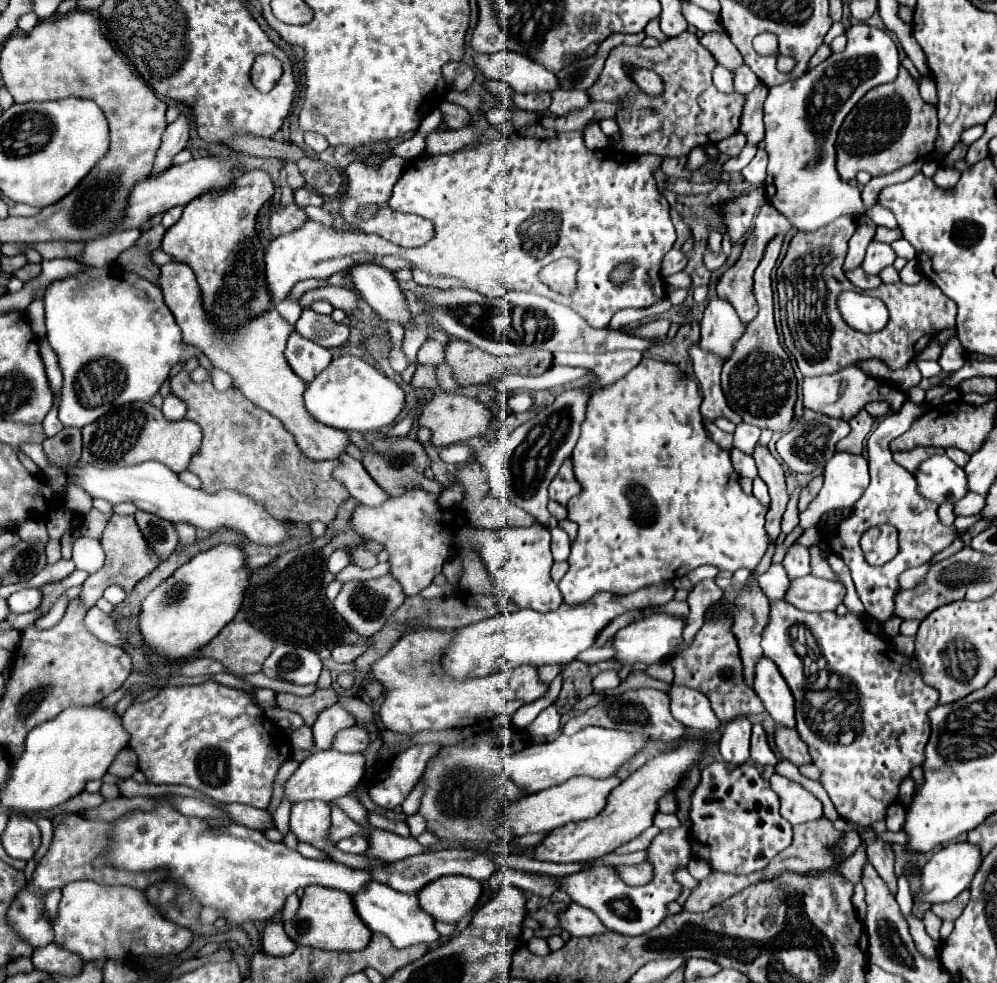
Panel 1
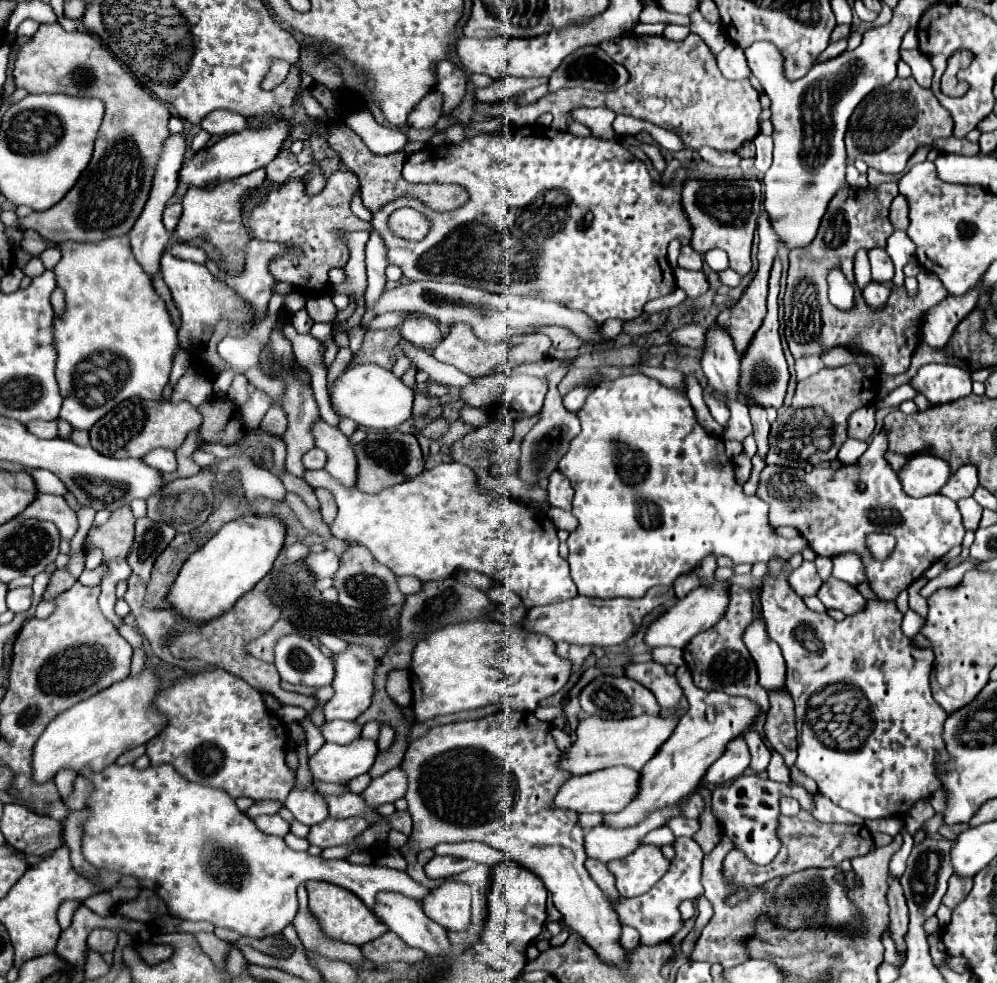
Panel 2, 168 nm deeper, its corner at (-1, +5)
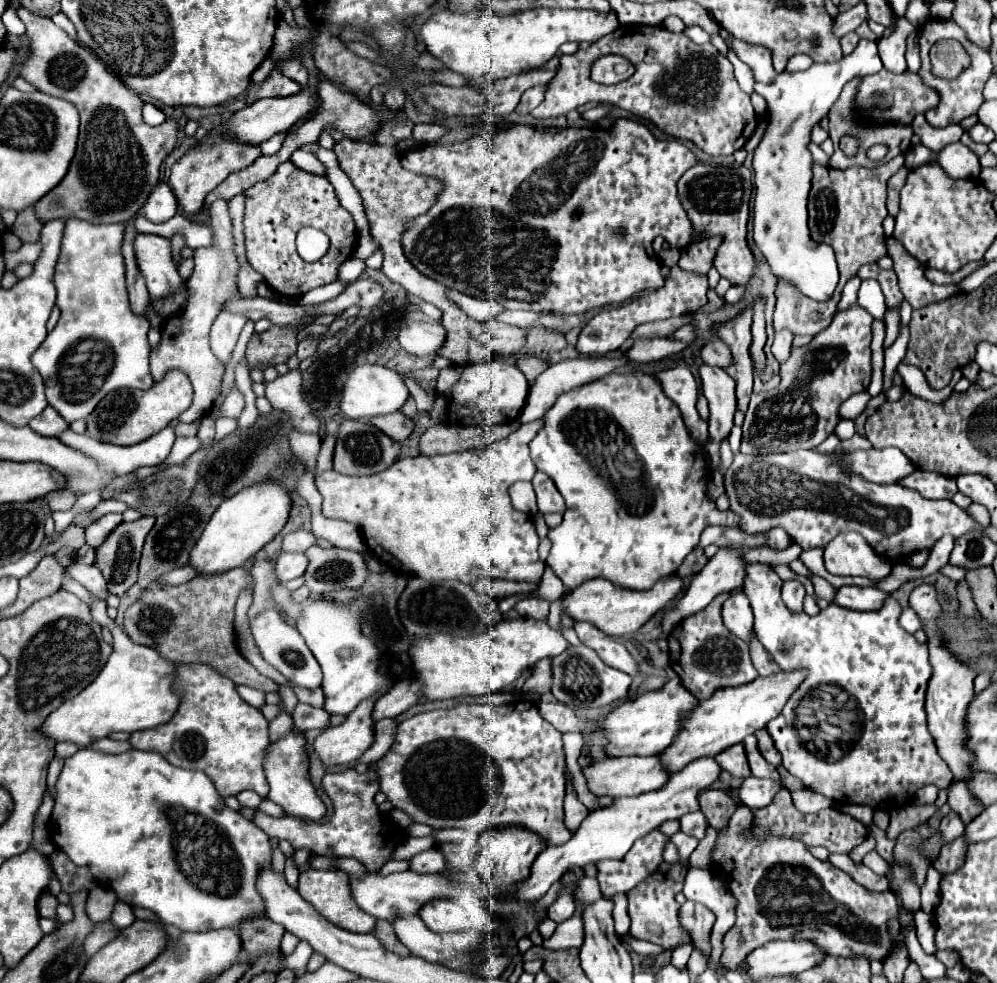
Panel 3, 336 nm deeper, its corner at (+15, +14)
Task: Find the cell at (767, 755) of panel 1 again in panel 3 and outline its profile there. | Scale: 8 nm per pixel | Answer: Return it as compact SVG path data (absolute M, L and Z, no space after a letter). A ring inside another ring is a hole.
M732 745L732 749L726 749L724 753L718 753L716 763L720 765L720 769L728 771L732 777L748 777L750 769L748 769L748 761L746 761L746 753L744 753L744 745Z

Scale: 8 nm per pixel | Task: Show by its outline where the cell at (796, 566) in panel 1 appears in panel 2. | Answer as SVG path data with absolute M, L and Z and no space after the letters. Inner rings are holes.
M804 560L800 564L800 568L792 570L792 574L788 576L788 582L798 596L814 596L816 590L820 588L820 584L822 584L822 580L816 572L816 566L808 560Z

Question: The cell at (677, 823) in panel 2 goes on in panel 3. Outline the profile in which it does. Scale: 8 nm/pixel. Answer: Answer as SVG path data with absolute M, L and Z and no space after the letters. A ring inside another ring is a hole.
M696 811L696 813L688 813L680 819L680 827L686 835L692 835L696 839L704 839L706 835L706 829L708 829L708 819L702 811Z

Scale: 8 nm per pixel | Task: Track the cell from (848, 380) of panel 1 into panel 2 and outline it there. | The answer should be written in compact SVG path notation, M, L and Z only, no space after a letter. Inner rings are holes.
M820 358L796 360L796 376L798 376L798 380L806 380L806 378L818 374L822 368L824 368L824 362Z

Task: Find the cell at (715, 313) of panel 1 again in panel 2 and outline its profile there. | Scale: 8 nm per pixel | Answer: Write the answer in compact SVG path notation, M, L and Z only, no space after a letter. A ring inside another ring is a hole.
M714 322L706 330L706 344L702 348L702 370L708 378L708 384L728 398L736 400L738 368L740 356L732 344L728 328Z

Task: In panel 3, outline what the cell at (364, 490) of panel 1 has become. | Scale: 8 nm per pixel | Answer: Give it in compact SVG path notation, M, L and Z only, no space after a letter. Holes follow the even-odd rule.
M290 371L266 383L266 399L274 409L282 409L289 415L294 429L304 433L318 433L320 422L311 412L302 392L301 371Z

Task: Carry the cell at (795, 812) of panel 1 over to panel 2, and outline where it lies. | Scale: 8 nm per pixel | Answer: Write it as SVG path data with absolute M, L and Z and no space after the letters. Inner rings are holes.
M782 798L780 810L784 816L796 816L800 812L800 802L796 798Z

